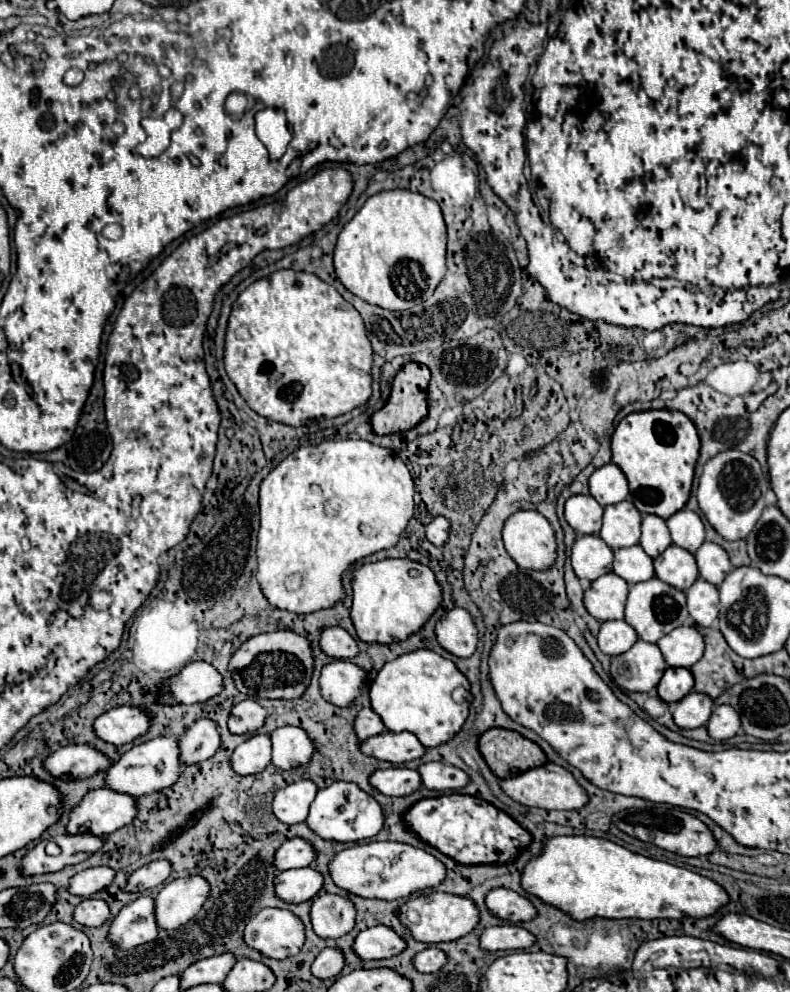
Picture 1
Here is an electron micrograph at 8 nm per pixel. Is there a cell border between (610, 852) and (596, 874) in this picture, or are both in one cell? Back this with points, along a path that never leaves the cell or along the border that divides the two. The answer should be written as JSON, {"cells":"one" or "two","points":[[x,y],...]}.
{"cells":"one","points":[[606,865]]}

